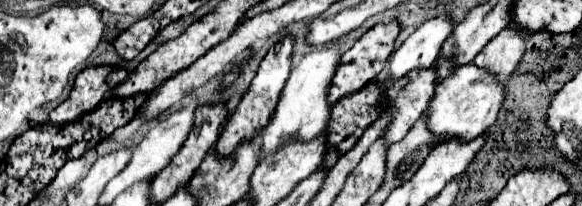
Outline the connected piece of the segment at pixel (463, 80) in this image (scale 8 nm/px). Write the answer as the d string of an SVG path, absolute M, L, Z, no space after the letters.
M462 65L454 75L436 85L434 97L426 109L426 127L440 141L458 139L462 143L476 139L482 135L494 121L504 101L504 85L488 73L486 69L478 69L476 65Z

